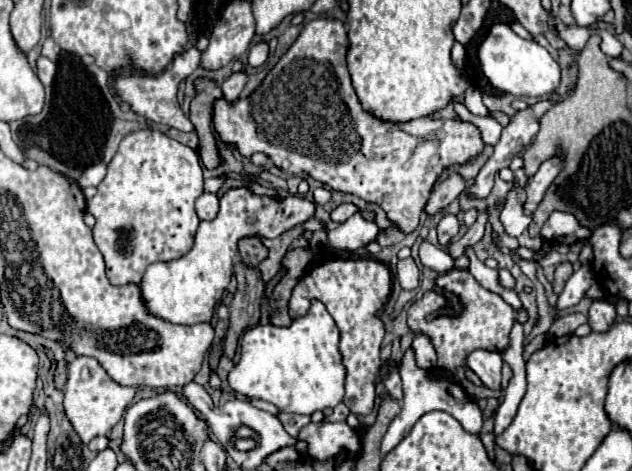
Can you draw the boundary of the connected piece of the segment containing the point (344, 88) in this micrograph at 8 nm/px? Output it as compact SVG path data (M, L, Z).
M316 18L304 24L290 50L276 62L248 98L238 98L234 102L228 102L226 98L214 100L212 124L218 138L224 144L234 146L244 158L250 158L254 152L262 152L286 174L306 172L332 190L350 192L366 202L374 202L386 212L388 220L400 232L410 234L416 230L422 208L428 202L432 186L440 178L442 170L450 164L468 164L482 154L482 134L478 126L458 118L436 120L432 116L424 116L408 122L386 122L376 118L372 112L366 112L352 88L346 64L348 48L348 34L340 20Z

